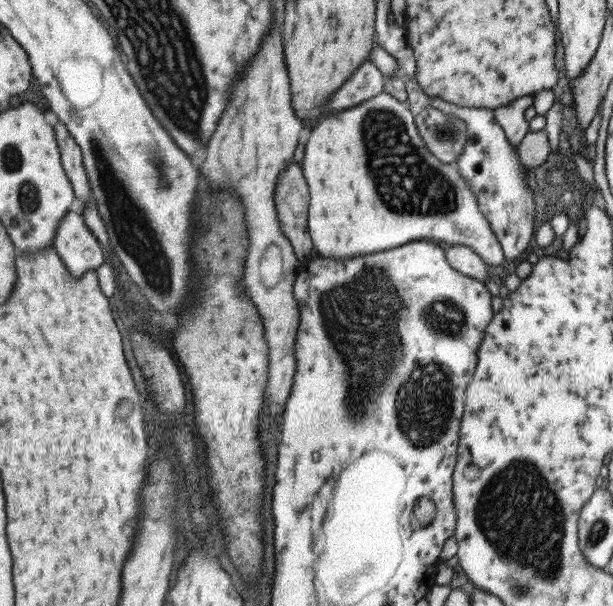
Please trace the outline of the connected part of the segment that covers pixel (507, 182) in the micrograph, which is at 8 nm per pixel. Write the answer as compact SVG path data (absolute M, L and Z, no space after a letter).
M429 97L430 106L445 115L461 119L466 126L466 141L452 165L458 170L475 195L478 209L496 236L504 259L513 260L527 247L534 233L534 196L527 186L527 168L520 163L517 146L511 146L506 134L493 119L493 111L485 108L459 108Z

